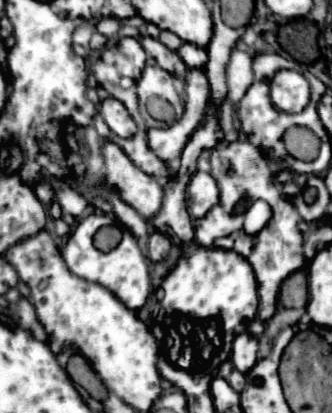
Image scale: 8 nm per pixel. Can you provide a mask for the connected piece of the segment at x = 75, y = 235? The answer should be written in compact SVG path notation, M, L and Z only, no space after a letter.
M90 214L88 218L84 218L74 228L66 246L62 248L62 258L64 258L70 272L74 272L76 276L80 276L88 282L96 282L96 284L108 288L126 308L136 312L144 306L144 302L150 294L150 268L148 268L150 264L148 264L148 258L138 248L138 242L130 234L130 230L123 231L122 242L110 252L100 252L92 244L92 236L98 232L100 226L107 225L107 217L108 214Z

